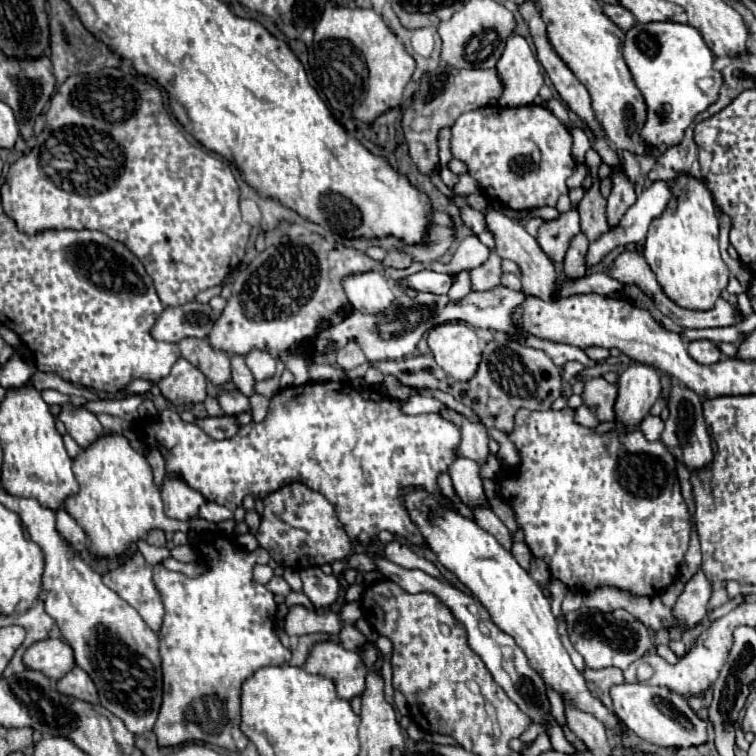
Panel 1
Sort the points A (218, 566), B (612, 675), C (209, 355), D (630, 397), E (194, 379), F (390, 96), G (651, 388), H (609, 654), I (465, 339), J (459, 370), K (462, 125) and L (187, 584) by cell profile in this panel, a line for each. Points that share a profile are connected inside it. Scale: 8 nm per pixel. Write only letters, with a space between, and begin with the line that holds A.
A L
B
C
D G
E
F
H
I J
K

